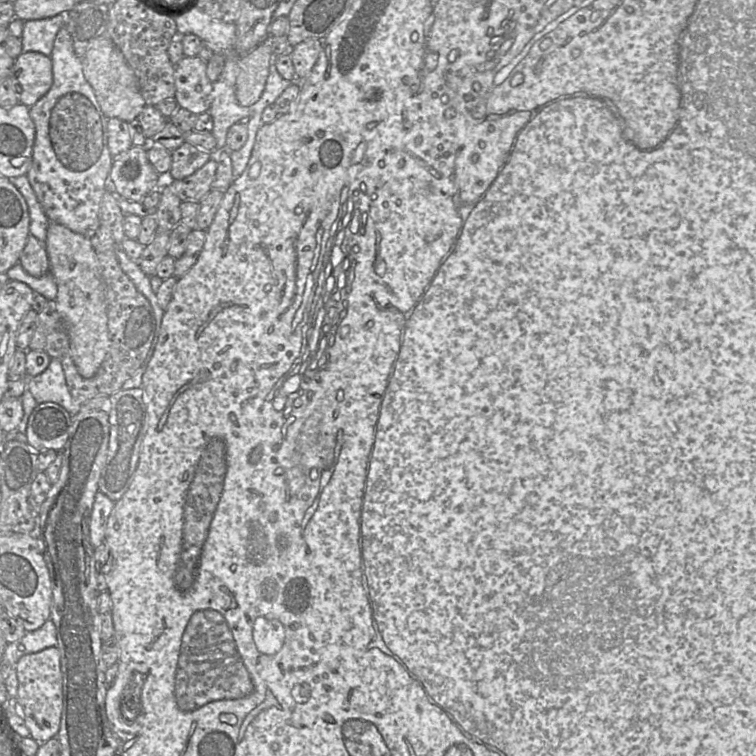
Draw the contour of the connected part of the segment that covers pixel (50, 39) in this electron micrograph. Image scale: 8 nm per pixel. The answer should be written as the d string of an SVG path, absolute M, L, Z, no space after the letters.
M65 14L25 21L22 33L23 52L39 52L51 56L58 31L65 24Z

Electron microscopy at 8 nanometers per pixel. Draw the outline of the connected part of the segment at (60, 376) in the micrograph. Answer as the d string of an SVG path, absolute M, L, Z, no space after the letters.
M51 358L49 366L43 373L29 377L21 400L24 414L17 427L17 431L21 434L26 434L29 417L38 404L57 403L65 408L71 417L76 415L81 407L81 404L72 398L61 362L56 358Z

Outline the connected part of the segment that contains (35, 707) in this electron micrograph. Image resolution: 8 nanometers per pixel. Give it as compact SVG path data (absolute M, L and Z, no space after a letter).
M49 647L36 653L22 656L15 664L18 690L17 699L25 713L25 722L33 739L40 745L56 737L60 729L63 709L63 677L60 652Z

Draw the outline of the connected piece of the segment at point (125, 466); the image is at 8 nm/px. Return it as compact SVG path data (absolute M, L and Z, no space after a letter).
M141 387L129 390L121 389L109 396L109 399L111 408L108 455L98 482L98 489L115 503L128 489L138 465L142 442L147 429L147 411Z

